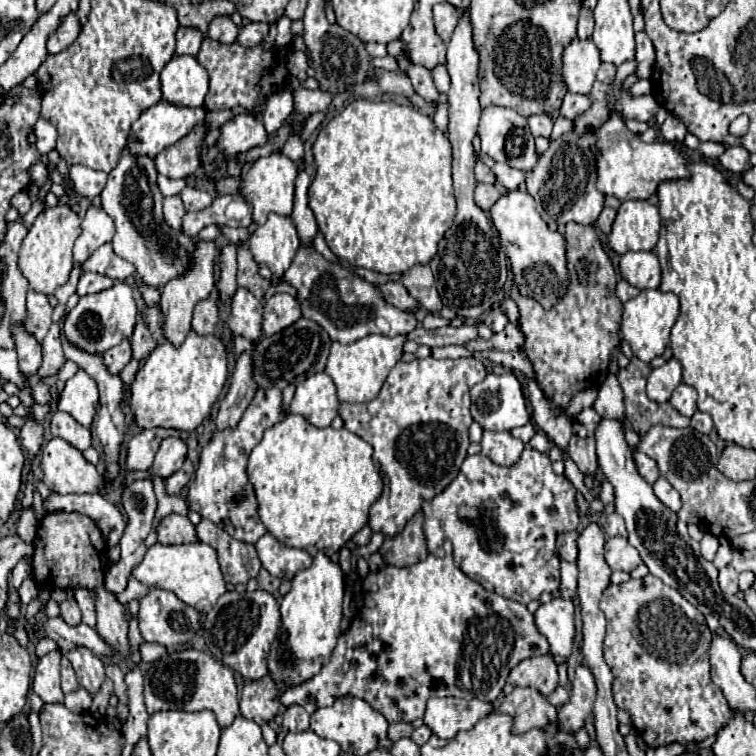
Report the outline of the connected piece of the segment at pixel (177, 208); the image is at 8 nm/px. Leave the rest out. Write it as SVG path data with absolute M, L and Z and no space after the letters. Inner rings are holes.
M168 196L164 198L164 218L166 224L172 226L174 230L182 230L182 216L186 214L180 196Z

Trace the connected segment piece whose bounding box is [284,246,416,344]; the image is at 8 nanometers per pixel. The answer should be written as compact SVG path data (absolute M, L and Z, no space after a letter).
M302 246L298 250L292 266L284 272L284 282L292 284L298 290L298 302L302 308L302 316L318 322L330 334L330 338L336 342L350 344L368 334L376 334L378 330L376 330L374 320L378 316L382 316L390 322L392 328L390 328L388 336L406 334L416 328L416 318L408 312L402 312L390 304L386 304L374 284L354 276L352 270L342 268L340 264L328 262L312 246Z

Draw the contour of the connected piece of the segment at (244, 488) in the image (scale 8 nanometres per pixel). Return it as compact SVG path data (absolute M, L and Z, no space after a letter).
M278 388L258 390L248 410L244 412L240 424L234 430L216 432L208 446L200 452L200 464L196 470L196 478L188 488L188 510L198 512L202 518L214 522L218 528L228 532L232 538L240 542L254 544L266 528L258 518L258 504L252 484L248 482L246 462L250 450L260 442L266 428L274 426L284 418L282 414L282 392Z

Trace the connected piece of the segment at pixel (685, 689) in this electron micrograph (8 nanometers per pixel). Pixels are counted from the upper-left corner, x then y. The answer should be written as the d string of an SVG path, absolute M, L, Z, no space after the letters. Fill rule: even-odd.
M648 574L638 580L610 584L602 594L600 610L608 620L604 660L614 676L614 702L620 710L626 710L630 714L632 724L646 746L658 748L672 742L688 744L704 740L714 736L730 720L730 706L722 690L710 680L708 650L712 642L712 630L708 628L702 612L698 612L698 608L692 606L678 590Z

